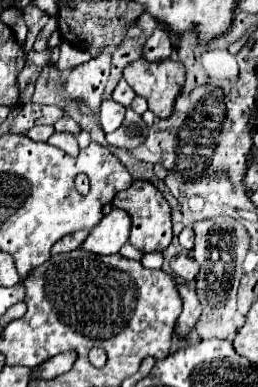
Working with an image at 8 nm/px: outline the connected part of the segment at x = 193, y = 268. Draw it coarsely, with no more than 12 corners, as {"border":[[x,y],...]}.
{"border":[[183,251],[171,257],[173,273],[195,281],[199,265]]}

